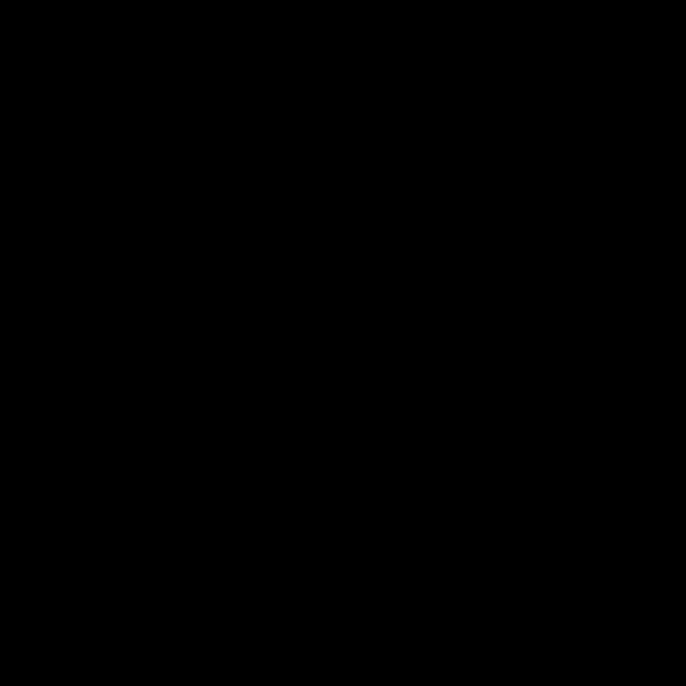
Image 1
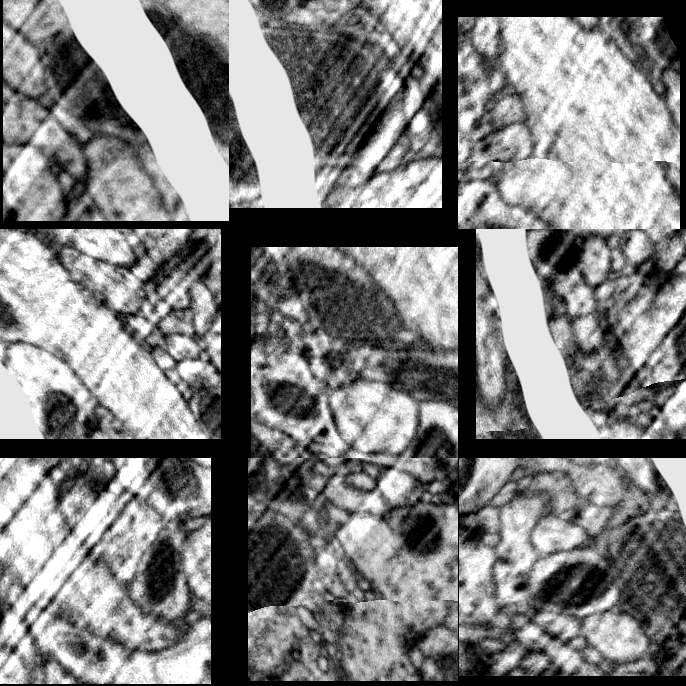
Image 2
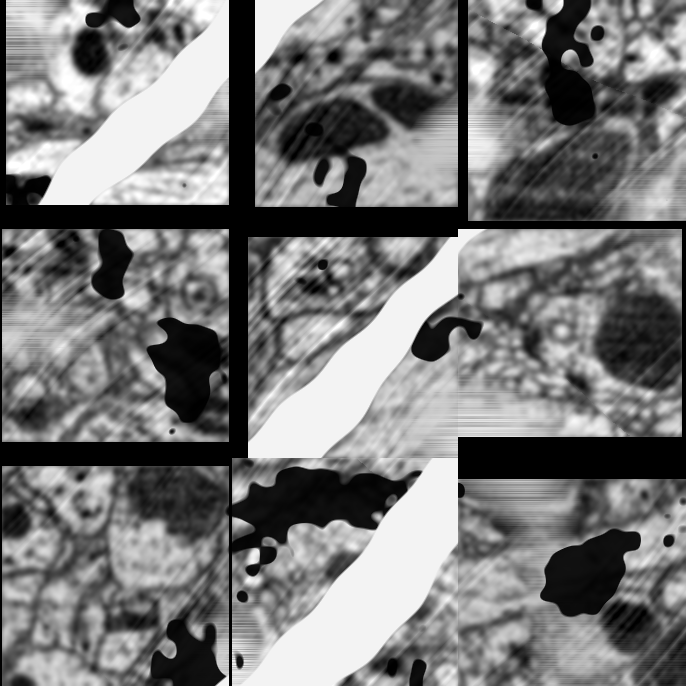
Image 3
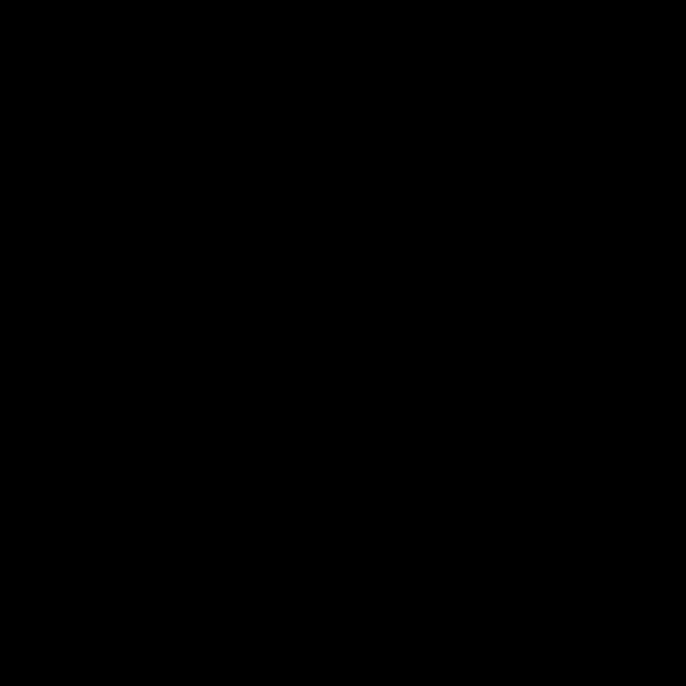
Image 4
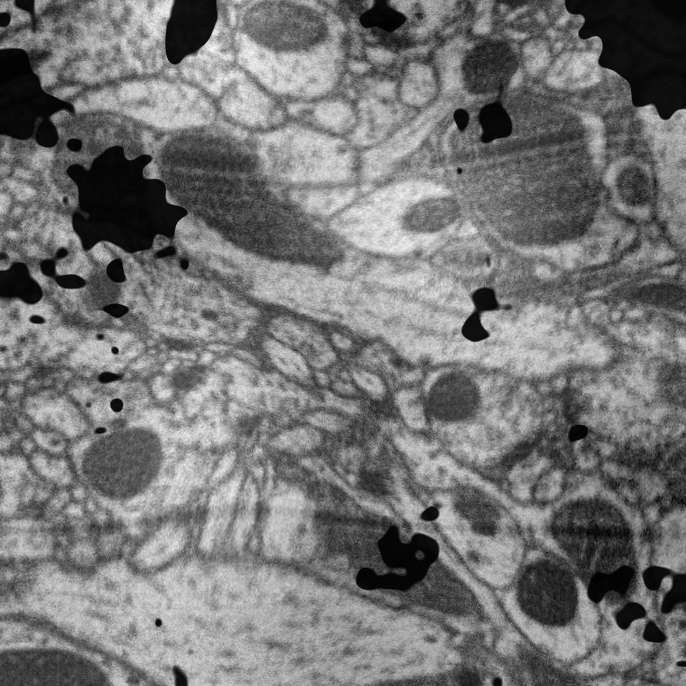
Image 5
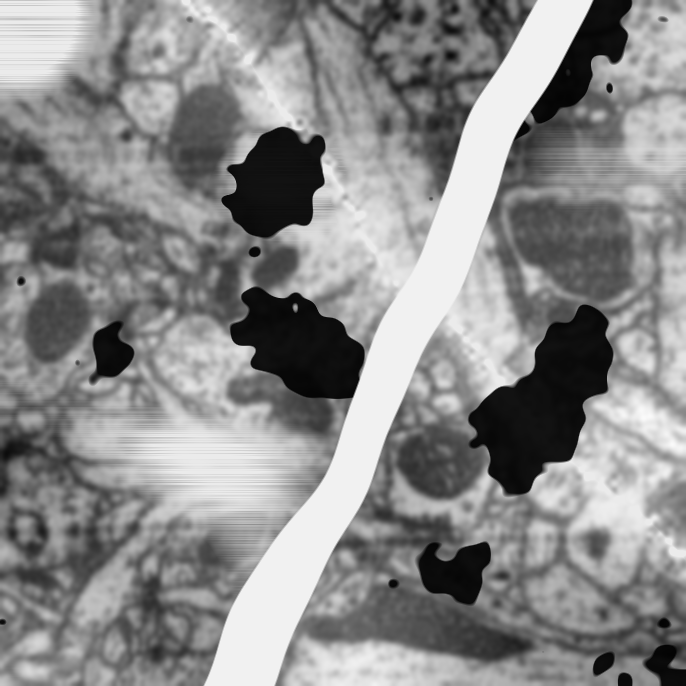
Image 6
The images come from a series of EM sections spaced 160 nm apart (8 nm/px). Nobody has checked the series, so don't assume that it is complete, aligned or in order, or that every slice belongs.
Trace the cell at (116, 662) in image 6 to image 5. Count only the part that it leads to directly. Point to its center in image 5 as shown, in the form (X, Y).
(145, 458)

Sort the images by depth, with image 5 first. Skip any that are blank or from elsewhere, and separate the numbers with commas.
5, 2, 3, 6

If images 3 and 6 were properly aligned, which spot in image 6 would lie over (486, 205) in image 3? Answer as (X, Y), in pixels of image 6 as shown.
(629, 242)

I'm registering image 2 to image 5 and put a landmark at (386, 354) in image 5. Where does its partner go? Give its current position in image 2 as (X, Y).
(158, 360)

